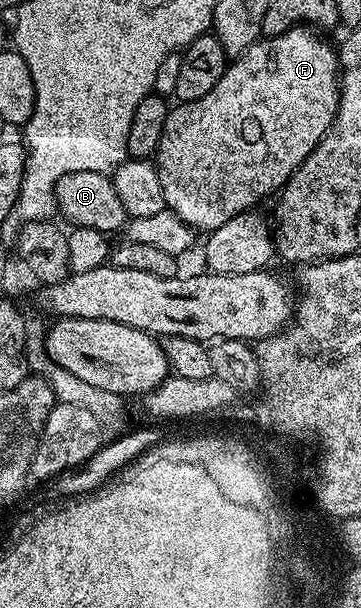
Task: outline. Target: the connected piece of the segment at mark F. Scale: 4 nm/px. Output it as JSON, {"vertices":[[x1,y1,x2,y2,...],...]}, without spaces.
{"vertices":[[301,25,292,27,278,37,257,39,254,45,250,45,250,49,246,49,246,53,235,56,229,62,228,67,222,73,222,81,218,81,218,85,214,85,214,89,210,89,210,93,206,93,206,97,198,97,198,101,180,103,169,110,165,127,162,129,161,143,154,154,154,162,158,177,162,181,165,208,173,211,182,221,186,221,186,225,190,225,197,232,210,233,214,229,226,225,226,221,230,221,236,215,253,210,259,199,264,199,267,195,272,194,275,196,287,183,288,178,302,165,302,161,306,161,306,157,310,157,310,153,322,141,322,137,328,132,334,121,336,110,340,104,340,69,337,48,331,47,326,40,319,39,316,35,319,34,315,30]]}

